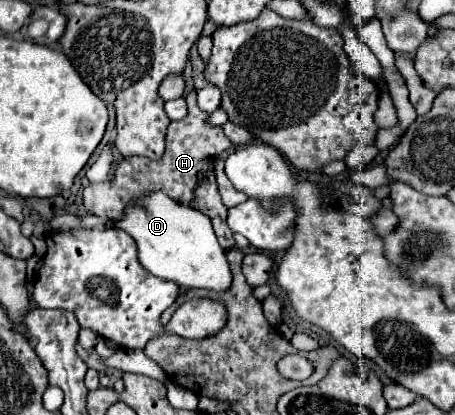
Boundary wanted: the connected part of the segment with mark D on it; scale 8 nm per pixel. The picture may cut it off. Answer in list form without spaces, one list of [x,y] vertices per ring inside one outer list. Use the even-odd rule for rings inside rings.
[[[150,191],[144,197],[132,199],[124,207],[122,219],[114,219],[112,225],[136,241],[138,261],[152,275],[184,287],[214,291],[230,287],[232,273],[224,257],[224,249],[216,241],[210,219],[204,213],[170,199],[166,193]]]

